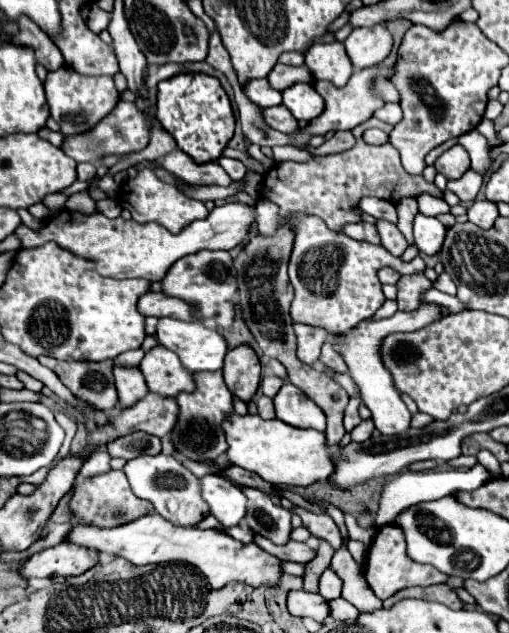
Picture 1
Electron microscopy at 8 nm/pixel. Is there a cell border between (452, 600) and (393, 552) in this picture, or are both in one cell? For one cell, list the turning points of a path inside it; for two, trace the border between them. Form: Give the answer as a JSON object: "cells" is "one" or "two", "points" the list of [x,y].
{"cells":"two","points":[[382,601],[389,599],[391,596],[396,595],[397,592],[400,592],[405,588],[427,587],[447,583]]}

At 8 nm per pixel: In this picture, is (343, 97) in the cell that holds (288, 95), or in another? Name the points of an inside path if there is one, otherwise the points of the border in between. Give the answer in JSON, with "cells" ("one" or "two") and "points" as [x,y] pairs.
{"cells":"two","points":[[303,125],[311,123],[325,111],[325,101],[315,90],[315,87]]}

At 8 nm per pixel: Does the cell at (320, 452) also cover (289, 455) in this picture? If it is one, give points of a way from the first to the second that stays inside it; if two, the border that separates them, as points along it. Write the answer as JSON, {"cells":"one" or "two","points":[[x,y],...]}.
{"cells":"one","points":[[306,456]]}

